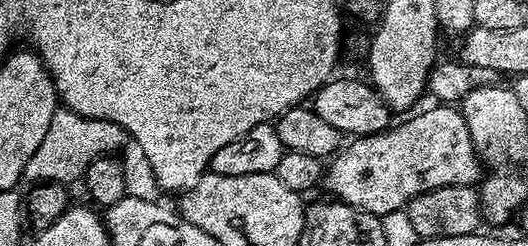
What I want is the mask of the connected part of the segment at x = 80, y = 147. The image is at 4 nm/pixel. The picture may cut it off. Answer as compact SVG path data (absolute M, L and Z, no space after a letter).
M60 108L52 116L52 124L48 124L48 133L36 148L32 160L22 173L22 182L33 184L36 182L64 182L73 184L85 175L88 164L97 158L117 155L122 152L131 136L120 124L112 124L112 120L96 120L88 116L80 116L74 110Z

